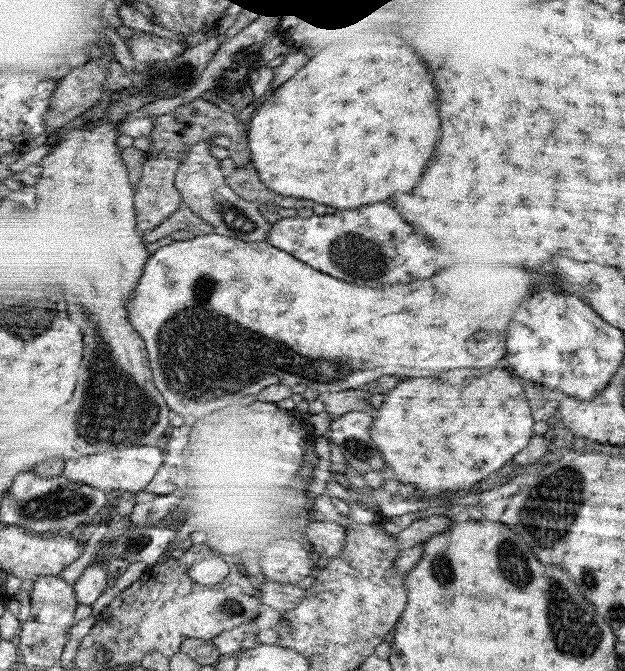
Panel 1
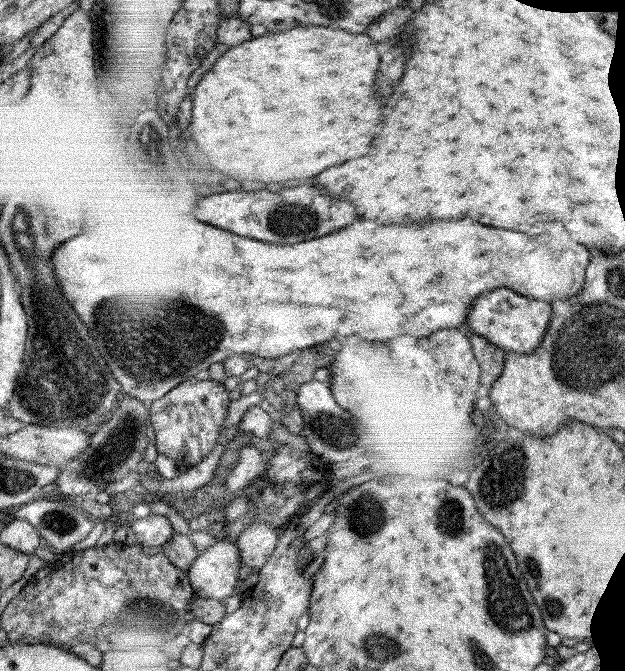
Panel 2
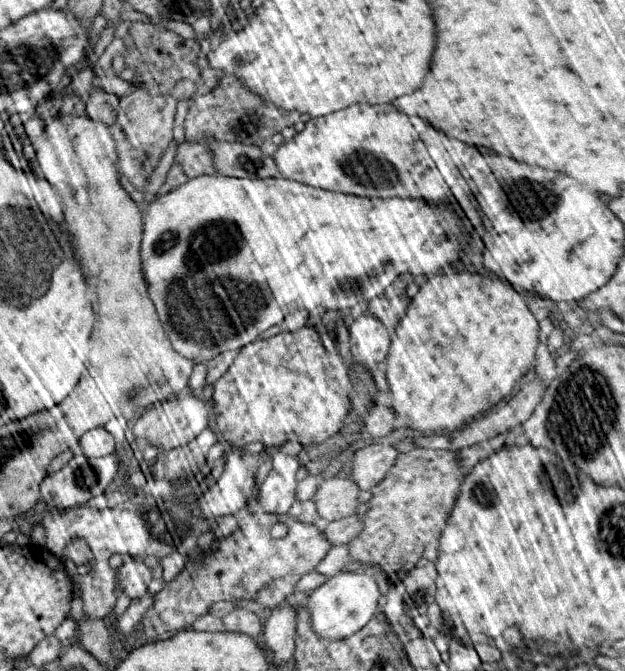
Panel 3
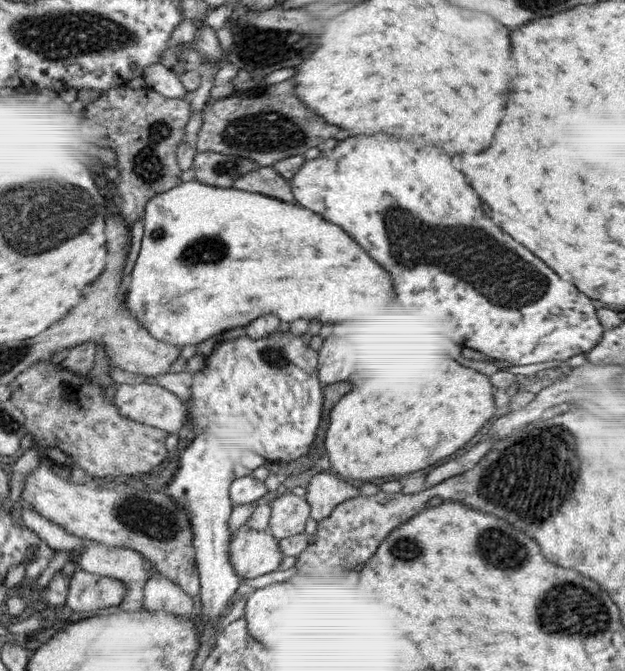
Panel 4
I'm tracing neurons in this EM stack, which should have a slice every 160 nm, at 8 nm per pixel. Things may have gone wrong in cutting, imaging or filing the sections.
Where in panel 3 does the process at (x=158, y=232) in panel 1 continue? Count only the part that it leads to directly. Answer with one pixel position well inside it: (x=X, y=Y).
(x=194, y=159)

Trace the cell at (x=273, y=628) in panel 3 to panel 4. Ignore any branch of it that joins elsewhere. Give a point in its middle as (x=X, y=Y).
(x=200, y=489)

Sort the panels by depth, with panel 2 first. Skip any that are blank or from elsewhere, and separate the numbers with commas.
2, 1, 3, 4

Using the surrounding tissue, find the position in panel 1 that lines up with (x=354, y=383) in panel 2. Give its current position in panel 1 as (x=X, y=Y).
(x=393, y=418)

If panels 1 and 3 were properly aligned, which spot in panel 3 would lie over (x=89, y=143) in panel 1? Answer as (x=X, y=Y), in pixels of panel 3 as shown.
(x=73, y=96)

